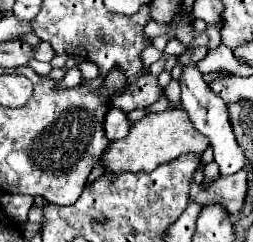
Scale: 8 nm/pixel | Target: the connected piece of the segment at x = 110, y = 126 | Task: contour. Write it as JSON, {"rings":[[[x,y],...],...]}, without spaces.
{"rings":[[[111,108],[103,120],[103,130],[105,130],[105,136],[113,142],[113,140],[119,140],[123,136],[127,136],[129,132],[129,120],[127,120],[127,114],[125,112],[119,112],[119,108]]]}

